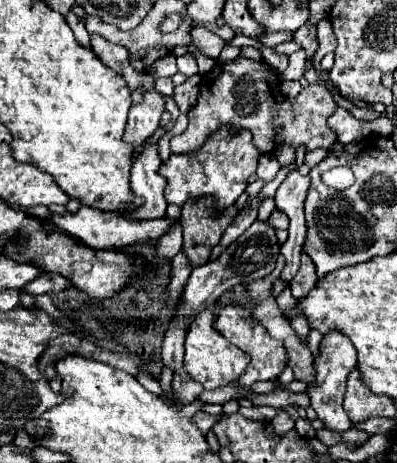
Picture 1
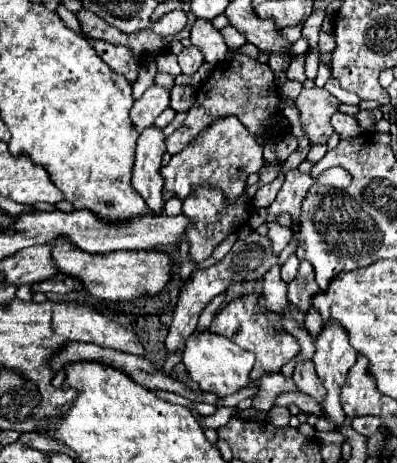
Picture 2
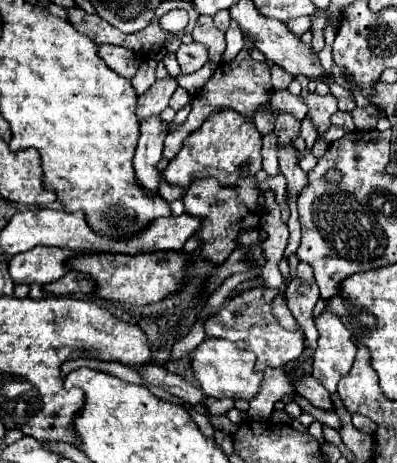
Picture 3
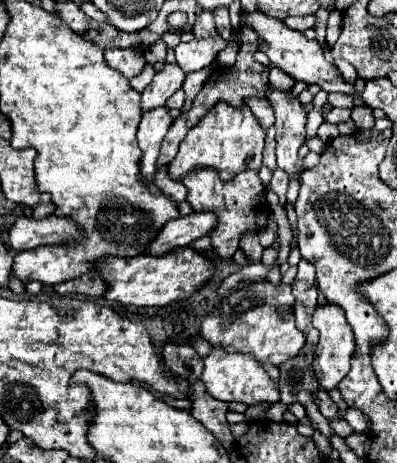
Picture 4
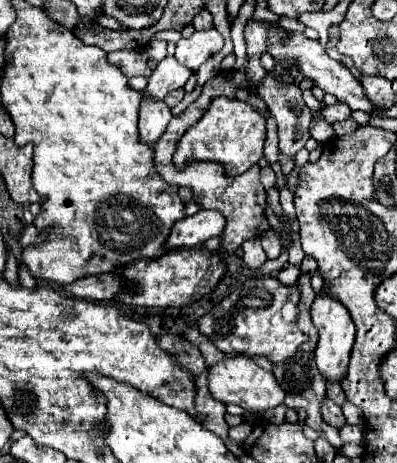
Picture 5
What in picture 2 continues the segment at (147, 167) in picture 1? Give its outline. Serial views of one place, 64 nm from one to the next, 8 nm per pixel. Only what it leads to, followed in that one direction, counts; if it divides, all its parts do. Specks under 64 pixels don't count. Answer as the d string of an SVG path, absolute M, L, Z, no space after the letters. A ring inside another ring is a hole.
M146 128L144 134L140 134L136 142L136 160L134 160L134 174L132 174L132 186L134 190L144 198L150 210L156 214L164 208L162 188L164 178L160 176L160 162L166 152L164 146L164 132L162 128Z

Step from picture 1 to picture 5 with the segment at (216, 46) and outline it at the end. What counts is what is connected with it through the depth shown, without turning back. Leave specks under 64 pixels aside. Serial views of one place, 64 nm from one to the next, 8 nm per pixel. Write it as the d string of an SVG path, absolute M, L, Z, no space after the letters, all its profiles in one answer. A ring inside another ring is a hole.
M202 8L202 10L194 16L192 26L194 26L196 30L208 30L208 28L212 28L212 14Z

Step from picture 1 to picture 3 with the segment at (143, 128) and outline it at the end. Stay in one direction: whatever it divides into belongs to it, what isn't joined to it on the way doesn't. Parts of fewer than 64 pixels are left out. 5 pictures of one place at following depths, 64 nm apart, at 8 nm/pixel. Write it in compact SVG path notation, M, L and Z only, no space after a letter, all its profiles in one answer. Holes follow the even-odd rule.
M168 76L164 80L156 80L140 98L138 98L138 118L144 120L148 116L158 116L166 106L174 90L178 88L178 82L174 76Z

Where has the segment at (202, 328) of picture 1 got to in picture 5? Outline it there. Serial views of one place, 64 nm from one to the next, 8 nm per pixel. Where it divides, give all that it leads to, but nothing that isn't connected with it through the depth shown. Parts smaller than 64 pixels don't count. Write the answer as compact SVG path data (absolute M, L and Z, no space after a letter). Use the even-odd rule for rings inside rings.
M236 356L236 358L224 360L216 366L212 366L208 384L210 384L210 394L216 400L220 400L224 404L238 404L248 412L252 412L252 410L266 412L266 410L272 410L284 402L284 390L278 386L272 372L262 370L250 358L244 358L244 356Z

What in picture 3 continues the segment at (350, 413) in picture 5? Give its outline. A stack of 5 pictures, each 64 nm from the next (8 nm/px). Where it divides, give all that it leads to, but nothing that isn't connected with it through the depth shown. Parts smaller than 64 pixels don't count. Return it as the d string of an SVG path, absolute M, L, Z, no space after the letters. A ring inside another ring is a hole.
M352 414L352 424L354 424L356 430L360 430L360 432L364 432L364 434L374 434L374 432L376 432L376 424L374 424L370 418L366 418L366 416Z

